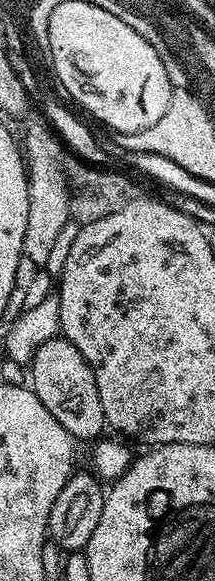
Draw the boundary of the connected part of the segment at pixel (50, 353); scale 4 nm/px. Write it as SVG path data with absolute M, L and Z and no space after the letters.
M62 336L49 340L37 348L33 360L29 363L31 370L30 389L34 390L35 395L57 416L57 424L61 424L71 433L72 439L91 438L95 440L100 437L105 430L105 419L101 408L101 396L97 396L97 384L91 371L91 366L73 348L73 344Z

